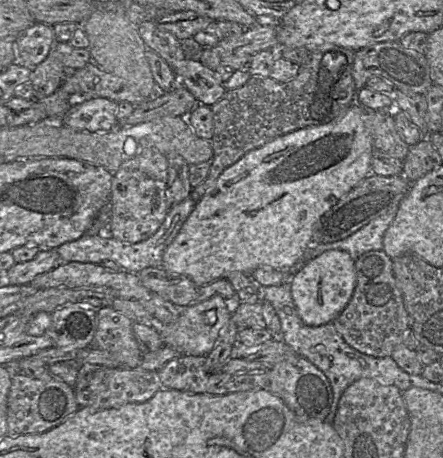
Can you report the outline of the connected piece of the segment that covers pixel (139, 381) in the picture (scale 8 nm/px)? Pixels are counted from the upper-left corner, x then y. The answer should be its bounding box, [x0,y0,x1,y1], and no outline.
[75,369,161,410]

